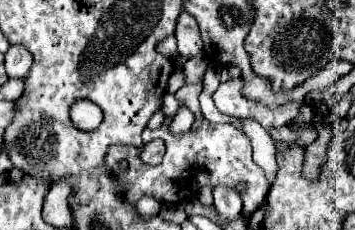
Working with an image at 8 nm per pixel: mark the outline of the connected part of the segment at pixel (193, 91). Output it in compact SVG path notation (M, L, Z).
M182 86L174 96L176 96L176 100L184 100L184 102L190 106L190 110L192 110L192 112L194 112L194 116L196 116L196 120L200 120L200 118L202 118L200 104L198 104L200 86Z

